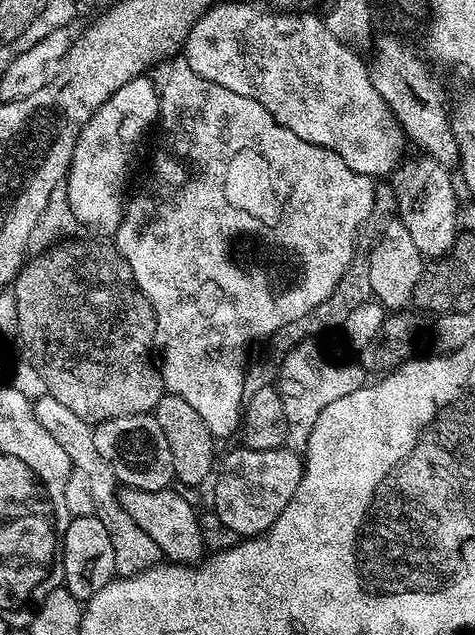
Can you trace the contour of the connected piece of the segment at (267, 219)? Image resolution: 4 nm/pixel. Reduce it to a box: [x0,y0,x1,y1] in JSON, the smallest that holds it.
[113,55,376,439]

